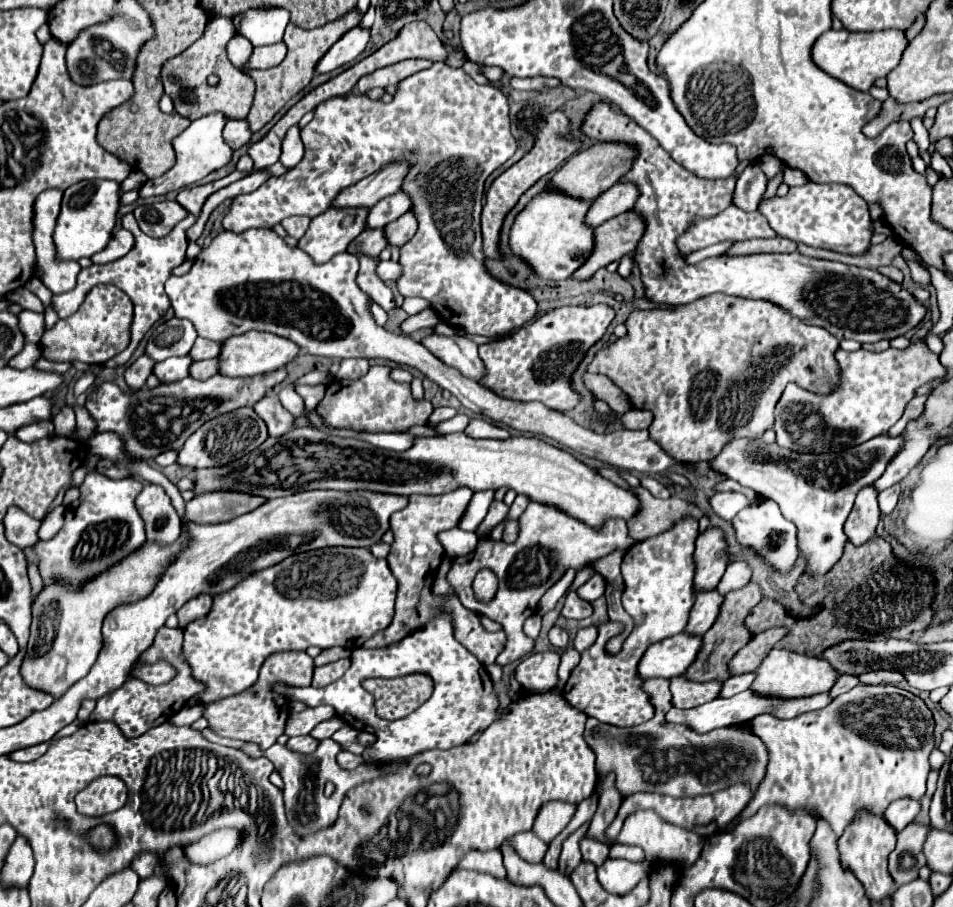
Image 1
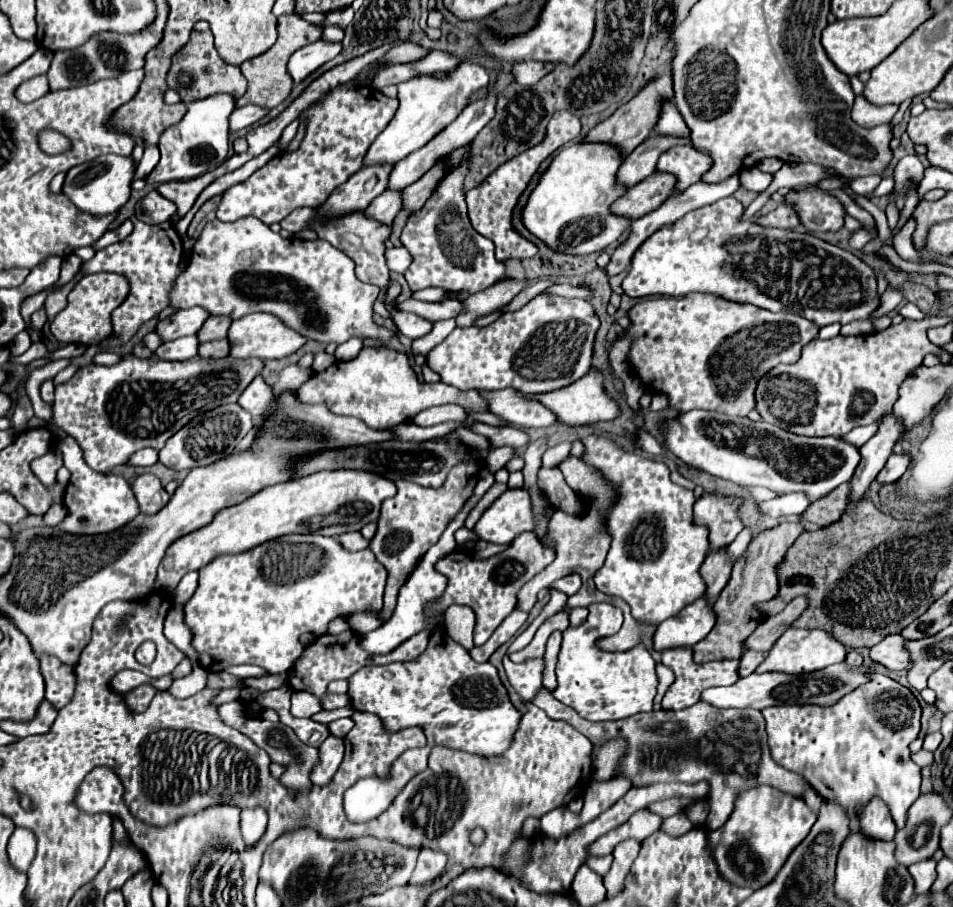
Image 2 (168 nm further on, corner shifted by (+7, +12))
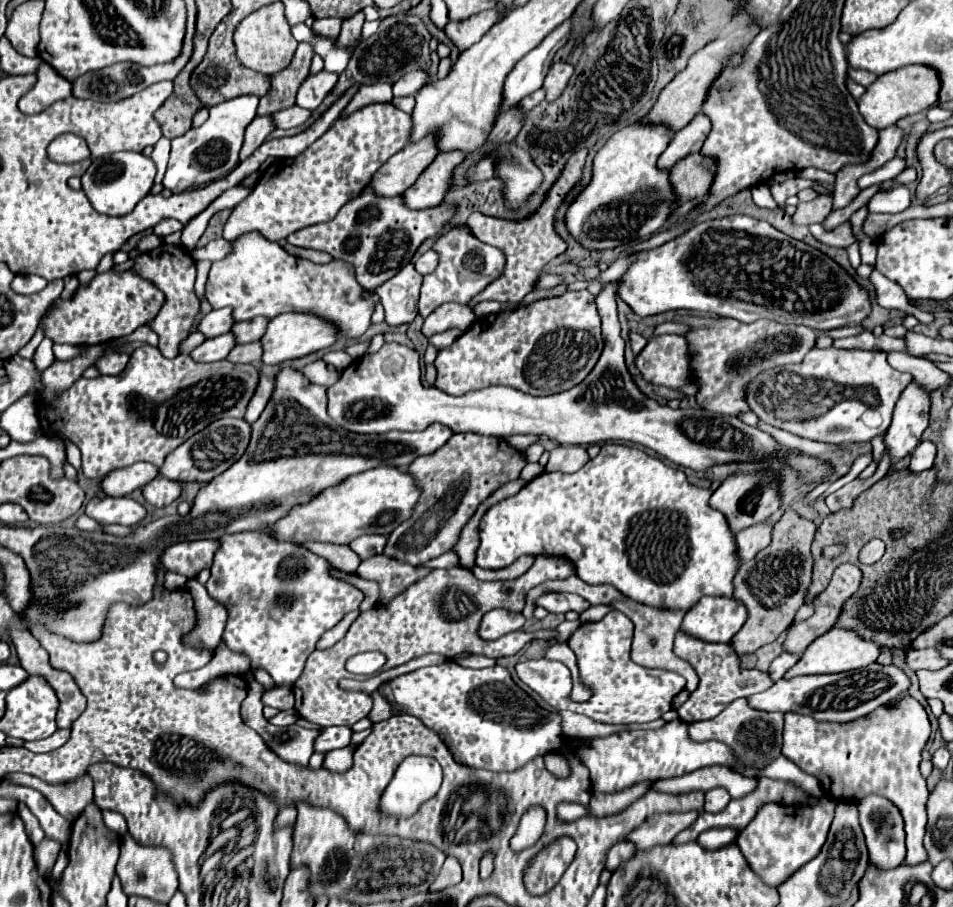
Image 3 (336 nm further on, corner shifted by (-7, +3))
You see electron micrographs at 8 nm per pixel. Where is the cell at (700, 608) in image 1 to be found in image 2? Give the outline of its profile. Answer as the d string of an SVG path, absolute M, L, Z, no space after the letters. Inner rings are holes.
M726 548L708 552L708 556L700 568L700 574L708 586L706 596L710 602L714 602L718 598L718 594L722 592L722 588L726 586L726 582L730 578L730 570L732 570L732 562L726 554Z

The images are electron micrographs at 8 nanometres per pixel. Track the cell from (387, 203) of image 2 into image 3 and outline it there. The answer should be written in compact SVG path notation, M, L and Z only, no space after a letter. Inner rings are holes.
M448 151L440 153L416 179L416 183L402 195L404 205L408 209L428 209L442 201L446 191L450 189L452 169L464 161L464 151Z

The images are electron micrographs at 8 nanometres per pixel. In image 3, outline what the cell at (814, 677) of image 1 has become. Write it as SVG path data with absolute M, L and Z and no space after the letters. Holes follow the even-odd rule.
M830 629L828 633L824 633L822 637L814 639L806 647L806 651L800 657L800 661L790 671L784 673L784 679L792 679L792 677L798 677L798 675L822 675L822 673L854 671L854 669L860 669L860 667L866 667L866 665L874 663L878 655L880 655L880 647L876 647L872 641L864 641L852 631Z

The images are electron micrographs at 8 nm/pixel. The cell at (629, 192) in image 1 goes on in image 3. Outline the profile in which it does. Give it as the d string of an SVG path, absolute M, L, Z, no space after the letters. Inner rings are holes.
M702 113L696 115L686 127L682 127L672 135L672 141L668 143L666 151L658 157L656 165L662 171L668 171L672 169L672 165L676 165L676 161L684 159L686 155L698 153L700 145L704 143L704 137L708 135L708 129L710 129L710 121Z

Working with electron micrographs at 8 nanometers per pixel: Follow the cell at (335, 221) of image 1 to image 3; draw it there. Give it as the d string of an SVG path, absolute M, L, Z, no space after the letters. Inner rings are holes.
M428 137L428 141L408 143L374 173L368 187L372 187L376 197L398 197L414 185L414 181L434 161L436 155L438 153L432 137Z

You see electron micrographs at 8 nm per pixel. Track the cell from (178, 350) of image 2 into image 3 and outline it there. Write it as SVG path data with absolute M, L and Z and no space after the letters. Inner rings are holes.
M224 333L220 337L212 337L206 339L200 347L196 347L190 357L196 363L214 363L214 361L222 361L226 359L226 355L232 351L232 347L236 345L232 333Z

